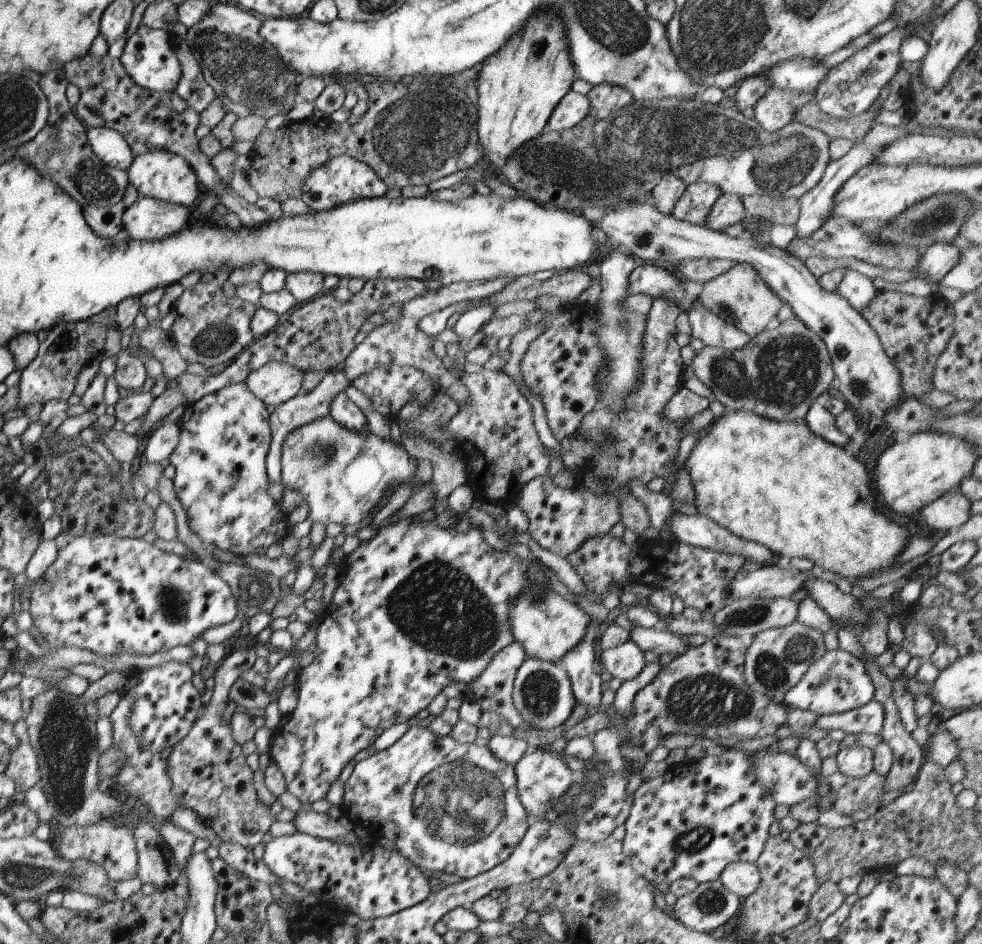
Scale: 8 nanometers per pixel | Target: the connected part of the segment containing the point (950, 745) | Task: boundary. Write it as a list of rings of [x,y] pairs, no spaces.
[[[936,724],[931,728],[928,742],[924,746],[925,760],[933,762],[941,769],[945,769],[953,760],[956,760],[959,748],[951,734]]]

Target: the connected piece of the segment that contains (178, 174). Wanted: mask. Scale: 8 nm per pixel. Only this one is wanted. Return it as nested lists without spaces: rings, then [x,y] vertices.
[[[156,149],[135,156],[126,170],[126,176],[128,184],[140,197],[158,199],[185,207],[191,206],[197,198],[199,182],[196,180],[194,171],[181,156],[165,150]]]

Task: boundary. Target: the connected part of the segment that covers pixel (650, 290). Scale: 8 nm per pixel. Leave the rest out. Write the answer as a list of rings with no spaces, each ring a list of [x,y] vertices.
[[[651,264],[635,265],[628,277],[628,294],[647,294],[652,300],[664,297],[675,303],[680,312],[685,312],[697,297],[690,298],[679,285],[673,274],[668,274],[663,268]]]

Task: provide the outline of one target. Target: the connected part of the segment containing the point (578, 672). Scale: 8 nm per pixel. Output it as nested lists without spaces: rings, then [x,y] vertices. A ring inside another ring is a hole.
[[[590,618],[585,635],[559,660],[569,678],[576,704],[592,708],[600,704],[602,682],[595,672],[595,632],[597,620]]]

